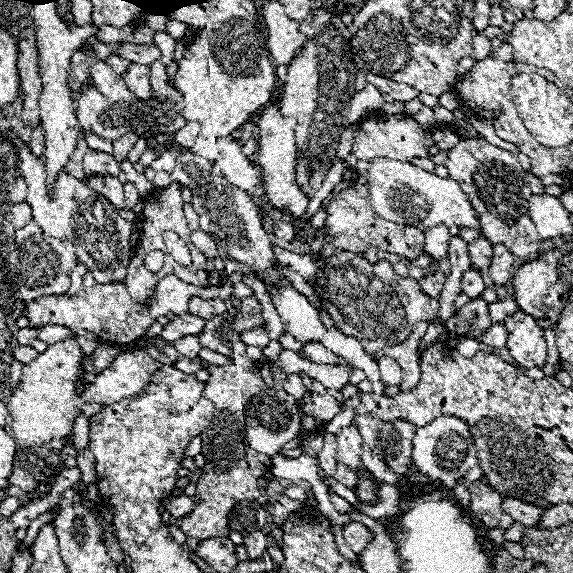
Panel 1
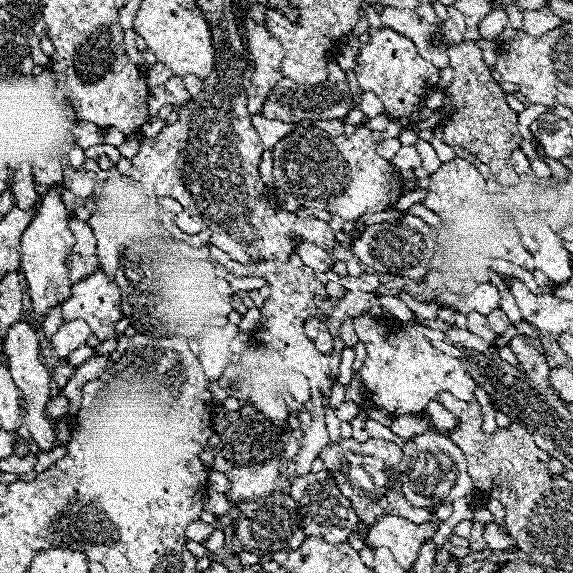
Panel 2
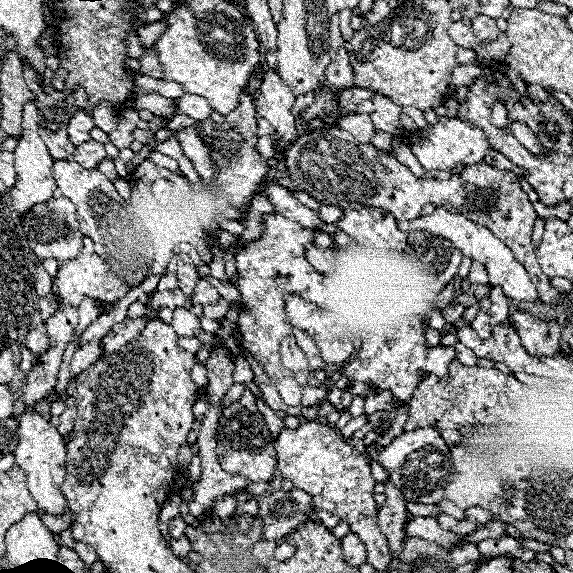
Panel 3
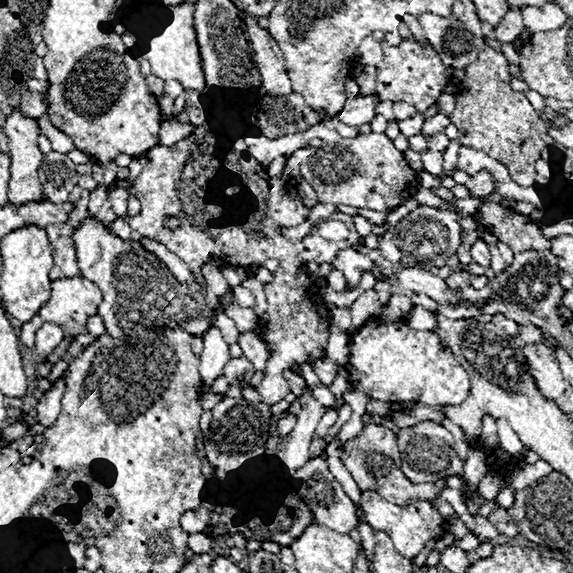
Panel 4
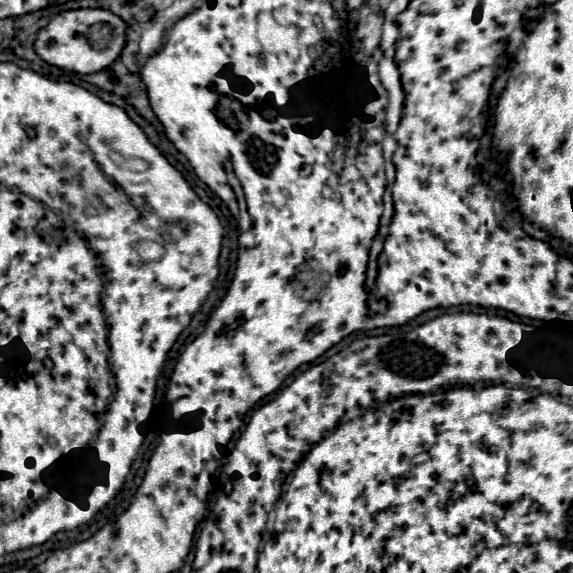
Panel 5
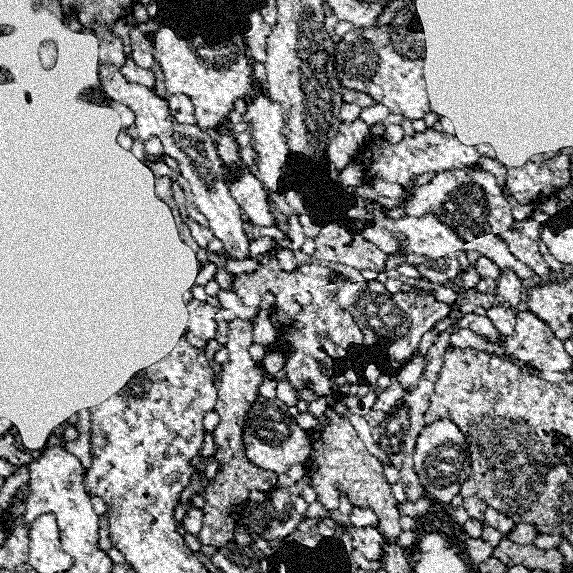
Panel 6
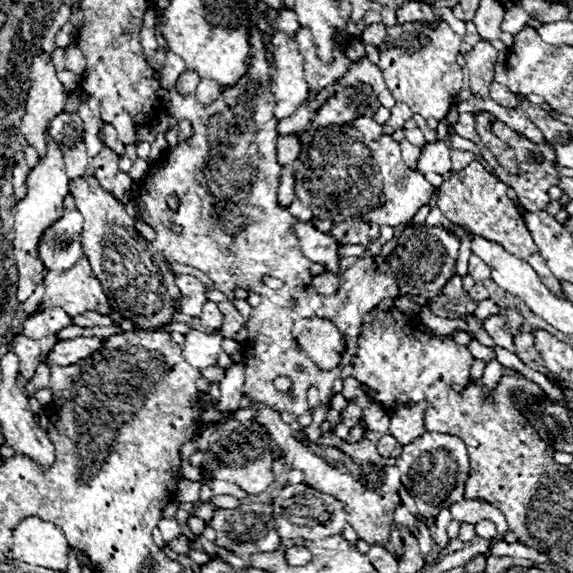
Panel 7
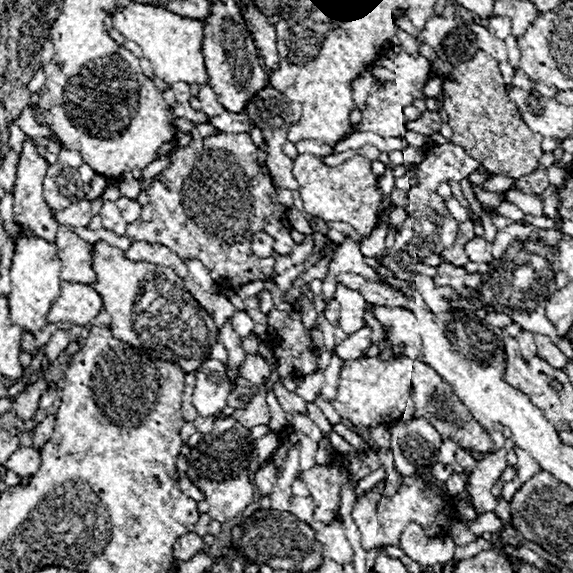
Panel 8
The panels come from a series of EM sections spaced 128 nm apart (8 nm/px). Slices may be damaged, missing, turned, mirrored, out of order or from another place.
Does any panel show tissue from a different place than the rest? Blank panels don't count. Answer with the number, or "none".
5

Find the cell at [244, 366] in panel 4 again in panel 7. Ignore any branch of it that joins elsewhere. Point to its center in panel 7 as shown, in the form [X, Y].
[215, 375]

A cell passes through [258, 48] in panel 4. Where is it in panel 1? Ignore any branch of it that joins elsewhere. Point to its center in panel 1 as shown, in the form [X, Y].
[278, 134]

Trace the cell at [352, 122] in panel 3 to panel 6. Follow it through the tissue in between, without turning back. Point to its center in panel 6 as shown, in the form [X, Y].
[345, 145]

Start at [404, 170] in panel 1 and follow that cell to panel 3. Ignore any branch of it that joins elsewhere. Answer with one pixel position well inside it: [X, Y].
[474, 240]

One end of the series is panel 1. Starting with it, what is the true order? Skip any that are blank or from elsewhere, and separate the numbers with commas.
1, 6, 3, 7, 2, 4, 8

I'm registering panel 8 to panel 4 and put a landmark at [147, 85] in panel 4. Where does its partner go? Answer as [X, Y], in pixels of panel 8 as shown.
[154, 89]

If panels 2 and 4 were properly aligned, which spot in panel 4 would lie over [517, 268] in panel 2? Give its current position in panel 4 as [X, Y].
[538, 264]

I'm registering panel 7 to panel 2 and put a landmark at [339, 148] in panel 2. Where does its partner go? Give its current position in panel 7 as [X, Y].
[369, 151]

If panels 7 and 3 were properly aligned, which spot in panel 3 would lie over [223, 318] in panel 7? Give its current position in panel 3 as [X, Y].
[210, 293]

